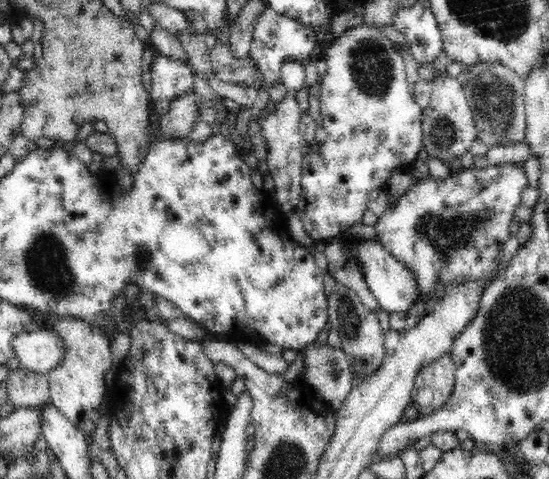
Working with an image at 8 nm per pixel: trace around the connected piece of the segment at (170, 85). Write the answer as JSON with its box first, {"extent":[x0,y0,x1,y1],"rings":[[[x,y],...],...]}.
{"extent":[150,56,193,102],"rings":[[[159,56],[153,62],[153,84],[151,83],[150,102],[166,99],[175,101],[193,89],[193,70],[190,63],[174,60],[169,56]]]}

